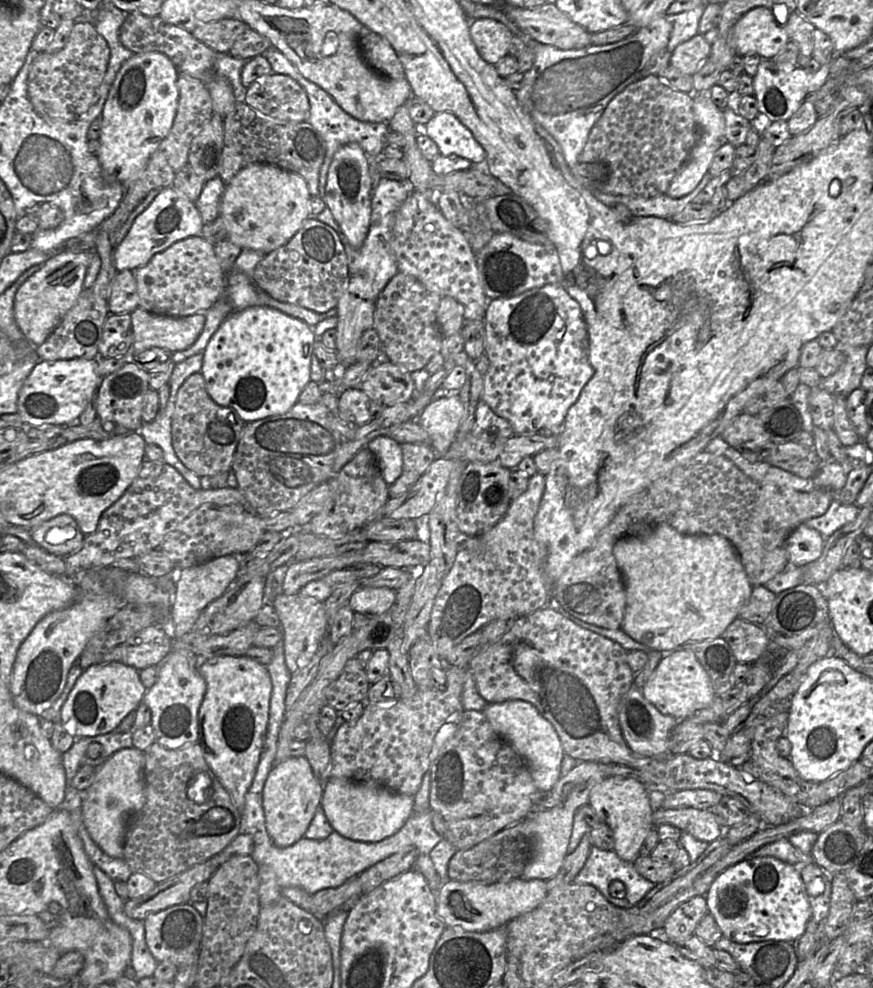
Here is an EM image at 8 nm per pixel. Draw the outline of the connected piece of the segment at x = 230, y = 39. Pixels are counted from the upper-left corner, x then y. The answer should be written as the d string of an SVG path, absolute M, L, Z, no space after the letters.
M222 19L198 26L191 34L212 50L228 53L237 38L247 28L248 25L241 20Z

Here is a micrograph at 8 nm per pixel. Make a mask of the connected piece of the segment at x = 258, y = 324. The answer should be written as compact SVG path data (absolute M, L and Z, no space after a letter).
M266 305L232 311L220 324L203 351L200 373L210 397L217 404L236 410L246 423L287 412L311 381L311 356L316 336L310 326L313 325Z

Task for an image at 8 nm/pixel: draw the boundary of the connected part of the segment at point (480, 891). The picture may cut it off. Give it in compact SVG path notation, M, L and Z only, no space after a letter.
M512 879L508 882L443 881L436 894L436 912L446 927L460 927L470 932L486 932L506 926L513 919L538 907L548 894L547 882L540 879Z

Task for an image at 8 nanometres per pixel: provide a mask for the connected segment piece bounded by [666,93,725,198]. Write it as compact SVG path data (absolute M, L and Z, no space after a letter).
M695 93L692 95L693 112L699 129L699 137L691 151L690 158L680 173L670 183L666 194L672 198L680 198L693 191L703 176L708 172L717 150L725 142L724 110L718 108L708 93Z

